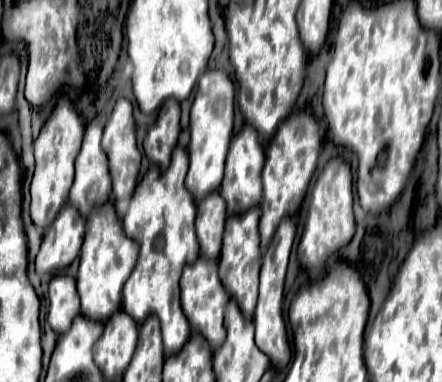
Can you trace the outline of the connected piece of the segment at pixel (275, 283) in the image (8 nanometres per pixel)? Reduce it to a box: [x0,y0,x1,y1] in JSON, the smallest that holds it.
[254,216,296,366]

